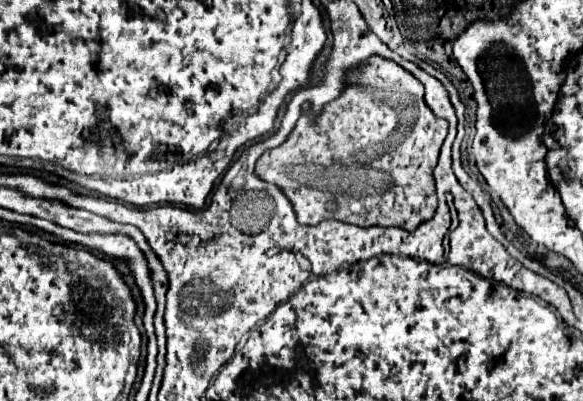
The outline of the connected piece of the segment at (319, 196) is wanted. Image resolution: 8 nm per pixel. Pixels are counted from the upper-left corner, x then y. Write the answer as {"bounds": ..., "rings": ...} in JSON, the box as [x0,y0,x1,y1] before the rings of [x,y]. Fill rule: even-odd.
{"bounds":[254,56,448,230],"rings":[[[372,56],[372,60],[360,68],[360,80],[356,80],[354,86],[348,84],[348,88],[344,88],[336,100],[328,102],[314,120],[310,120],[308,112],[310,102],[302,106],[302,116],[286,142],[266,150],[254,168],[258,178],[276,184],[286,194],[300,224],[316,226],[332,218],[356,226],[398,226],[414,230],[434,216],[438,206],[434,168],[448,132],[448,122],[440,120],[424,104],[424,86],[416,76],[394,64],[394,60]],[[384,184],[394,184],[394,194],[362,194],[376,192],[376,188],[384,188]]]}

